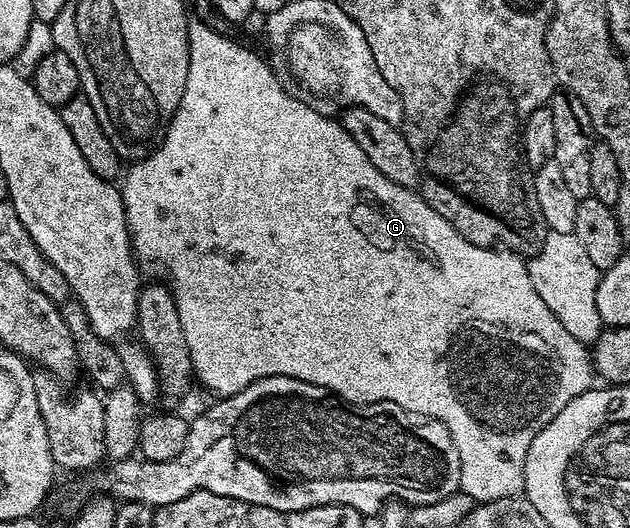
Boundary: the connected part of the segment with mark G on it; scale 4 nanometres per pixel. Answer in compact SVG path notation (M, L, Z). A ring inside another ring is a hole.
M192 20L188 23L188 43L190 44L190 68L186 72L186 92L182 92L182 100L170 120L168 130L164 133L162 144L156 150L153 150L147 158L141 158L138 162L133 162L123 171L122 189L120 195L124 201L124 211L128 221L128 234L132 237L132 252L136 255L136 265L140 268L141 275L151 276L153 279L160 280L165 276L164 270L168 273L167 281L172 287L172 295L178 304L178 320L182 320L182 333L186 335L186 348L190 352L192 369L195 377L200 378L200 382L208 390L213 390L216 396L220 398L229 398L231 394L236 394L242 388L246 388L254 380L262 380L266 376L290 376L294 380L302 380L306 384L314 384L326 388L330 393L336 394L344 402L354 404L366 404L367 402L393 402L398 404L402 409L410 411L411 414L420 414L423 418L436 418L450 432L450 440L454 440L454 448L458 448L458 460L460 461L460 490L471 496L473 503L493 502L503 498L515 498L524 489L524 465L526 464L526 452L534 440L534 436L574 396L582 392L593 389L594 367L590 359L590 350L585 343L579 342L574 336L570 336L562 324L558 322L558 317L550 312L545 301L538 296L534 290L534 284L530 280L528 263L519 253L503 248L493 248L491 246L479 246L466 236L462 236L456 231L449 222L430 204L425 202L423 197L415 189L399 186L394 180L390 180L370 164L365 152L354 142L354 137L350 136L346 128L334 117L323 118L318 111L312 106L307 106L304 102L299 102L296 98L291 98L286 91L280 87L280 82L276 79L276 74L255 54L252 50L247 50L244 46L239 46L236 42L231 42L224 34L219 34L218 29L199 20Z

